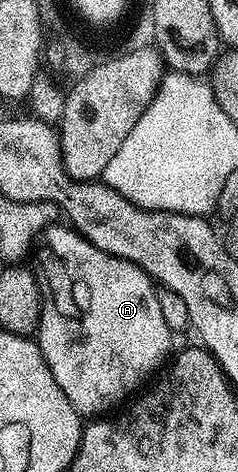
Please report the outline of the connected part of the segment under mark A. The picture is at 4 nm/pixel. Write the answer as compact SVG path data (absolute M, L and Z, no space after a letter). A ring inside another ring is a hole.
M48 224L35 241L35 253L37 251L35 272L37 275L37 284L41 287L42 299L41 318L37 323L35 340L37 346L41 349L43 359L51 367L51 375L55 375L55 383L59 383L63 395L67 395L67 399L74 405L78 413L82 415L88 415L88 413L93 413L89 415L105 415L110 412L108 409L112 405L119 404L144 379L145 373L153 373L161 364L161 368L166 364L167 358L170 356L169 348L172 347L175 337L174 334L169 332L167 323L163 320L163 315L159 308L159 299L157 298L158 286L152 277L147 276L135 263L131 263L122 257L111 255L99 247L95 247L87 238L82 237L76 229L70 227L68 224L57 224Z

